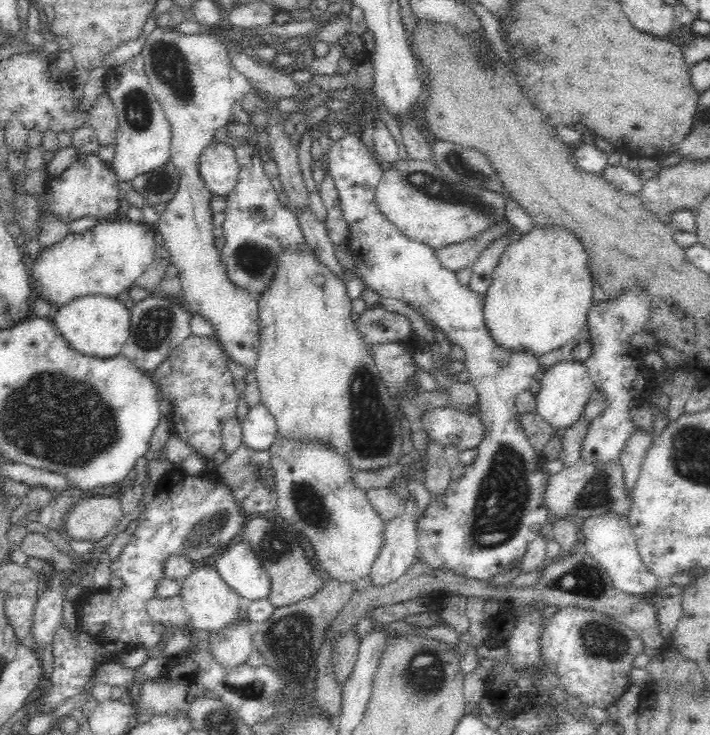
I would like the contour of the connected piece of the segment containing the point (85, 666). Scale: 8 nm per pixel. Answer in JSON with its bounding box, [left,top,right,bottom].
[34,467,246,713]

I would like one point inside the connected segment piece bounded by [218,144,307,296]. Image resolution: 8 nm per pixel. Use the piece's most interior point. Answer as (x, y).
(258, 230)

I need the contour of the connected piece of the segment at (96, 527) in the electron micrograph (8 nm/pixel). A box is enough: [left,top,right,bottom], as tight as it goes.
[63,492,122,542]

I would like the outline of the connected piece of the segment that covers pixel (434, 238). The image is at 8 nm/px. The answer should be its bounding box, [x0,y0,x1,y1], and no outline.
[376,160,508,250]

